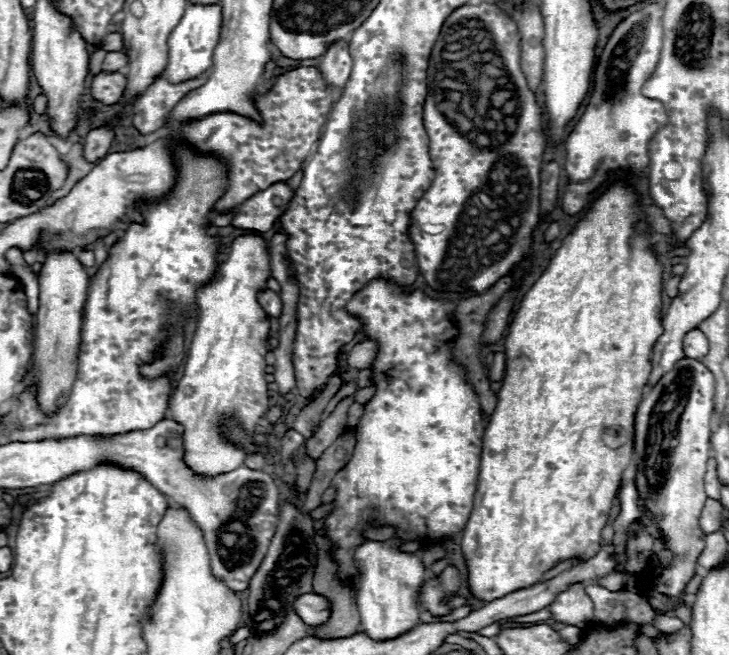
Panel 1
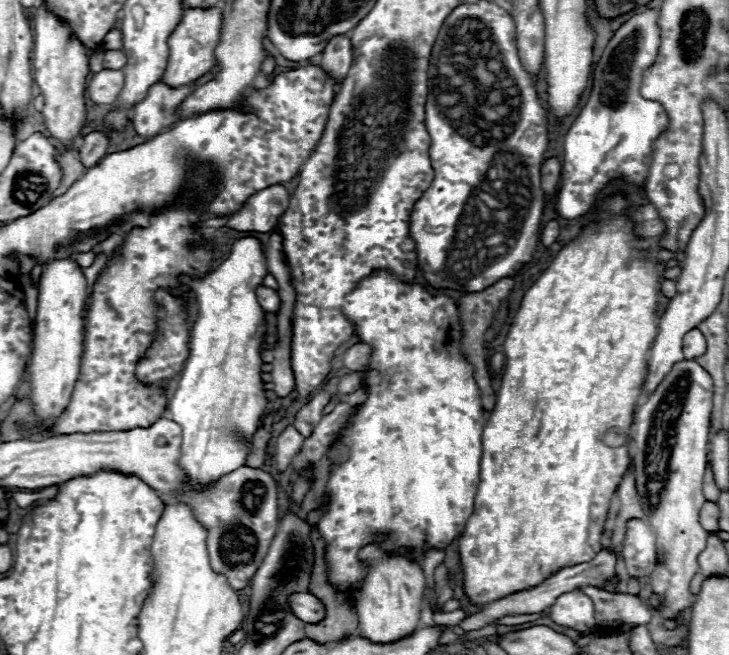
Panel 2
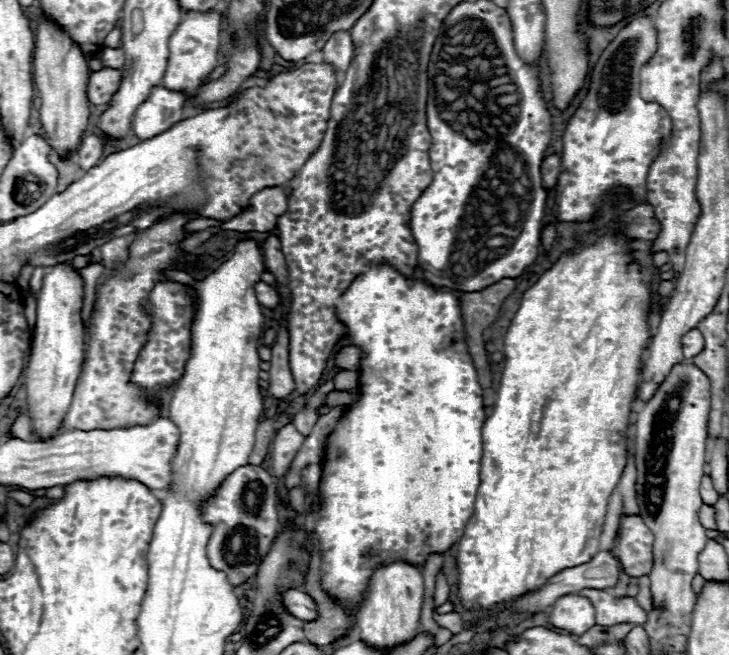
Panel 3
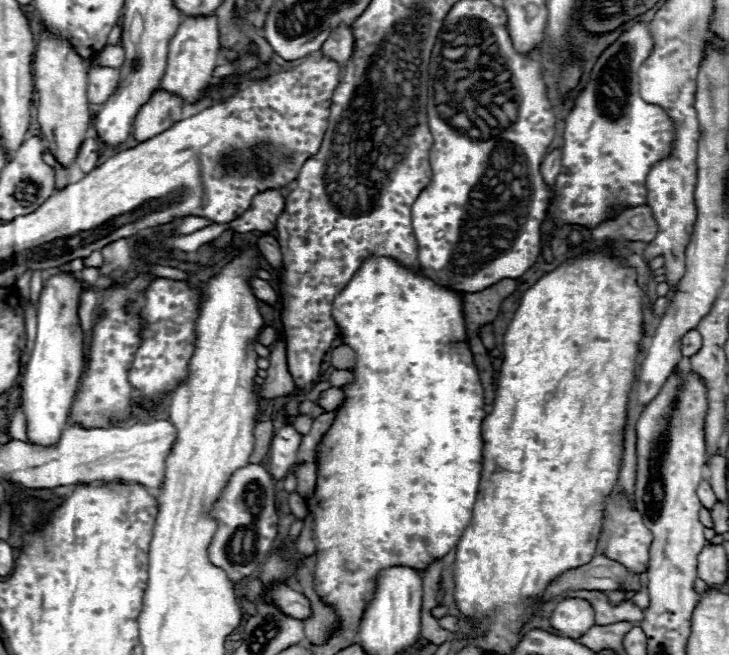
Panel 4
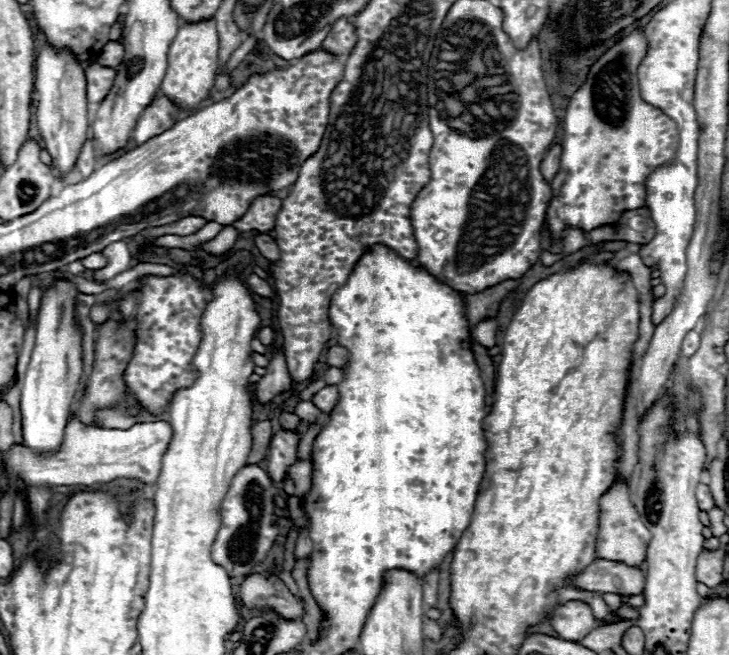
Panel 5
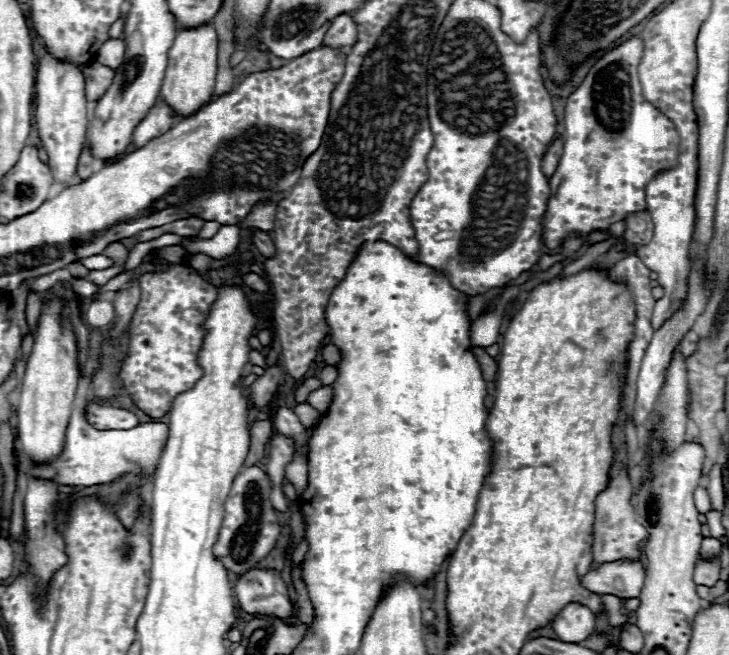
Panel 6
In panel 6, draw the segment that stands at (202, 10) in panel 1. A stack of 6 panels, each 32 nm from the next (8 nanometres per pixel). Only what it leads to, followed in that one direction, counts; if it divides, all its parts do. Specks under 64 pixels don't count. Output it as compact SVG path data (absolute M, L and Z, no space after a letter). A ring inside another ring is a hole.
M202 24L196 28L180 28L174 44L168 52L168 68L160 88L162 98L182 116L192 116L198 108L210 102L214 92L214 78L218 68L218 36L214 24Z

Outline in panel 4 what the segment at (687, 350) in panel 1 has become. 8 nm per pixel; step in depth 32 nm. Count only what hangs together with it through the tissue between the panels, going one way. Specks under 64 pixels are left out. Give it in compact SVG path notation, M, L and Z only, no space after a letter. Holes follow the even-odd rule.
M690 330L684 338L682 338L682 356L690 358L694 356L698 350L702 348L702 336L698 330Z

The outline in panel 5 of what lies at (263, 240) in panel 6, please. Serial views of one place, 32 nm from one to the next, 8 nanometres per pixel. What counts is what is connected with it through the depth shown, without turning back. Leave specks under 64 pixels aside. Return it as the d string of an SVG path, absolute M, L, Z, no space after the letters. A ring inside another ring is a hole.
M258 234L258 236L256 236L256 248L258 248L260 254L262 254L264 258L268 258L270 262L278 262L280 252L278 252L278 244L276 244L276 240L274 240L272 236L268 236L268 234Z

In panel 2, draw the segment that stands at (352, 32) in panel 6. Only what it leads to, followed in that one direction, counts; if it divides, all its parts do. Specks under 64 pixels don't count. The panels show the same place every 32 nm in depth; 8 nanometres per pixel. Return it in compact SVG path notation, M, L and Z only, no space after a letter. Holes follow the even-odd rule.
M336 36L328 42L328 46L324 48L322 54L322 62L320 66L328 72L328 76L336 82L336 86L340 86L352 66L352 48L350 48L350 40L346 36Z

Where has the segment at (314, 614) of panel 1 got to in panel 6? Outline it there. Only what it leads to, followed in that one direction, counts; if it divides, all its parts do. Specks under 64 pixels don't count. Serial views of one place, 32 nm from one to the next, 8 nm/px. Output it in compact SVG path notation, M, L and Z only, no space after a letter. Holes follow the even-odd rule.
M248 570L234 584L236 600L246 612L274 614L278 618L290 618L298 614L298 608L288 596L288 588L276 570Z

